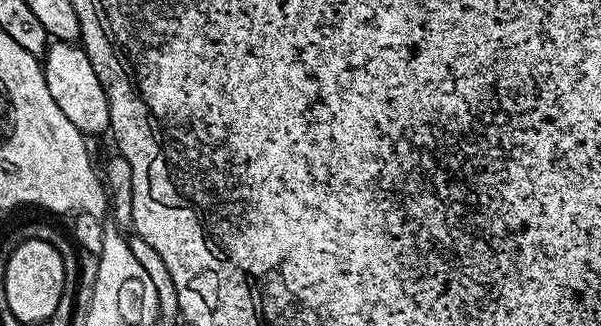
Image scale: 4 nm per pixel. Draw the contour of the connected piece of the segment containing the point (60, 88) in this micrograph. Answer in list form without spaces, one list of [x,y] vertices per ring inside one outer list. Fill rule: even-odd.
[[[74,42],[51,43],[44,57],[44,71],[52,102],[56,102],[60,110],[64,110],[64,118],[68,118],[68,122],[72,122],[76,130],[90,137],[109,129],[110,107],[106,91],[102,89],[100,78],[96,78],[96,70],[92,70],[92,62],[85,48]]]

